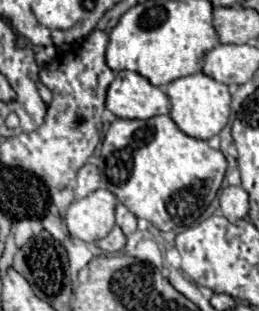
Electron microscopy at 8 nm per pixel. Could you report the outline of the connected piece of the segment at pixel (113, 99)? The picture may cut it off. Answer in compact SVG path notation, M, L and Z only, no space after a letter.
M120 71L108 87L106 109L120 119L150 119L168 115L170 101L162 89L150 85L142 75Z

